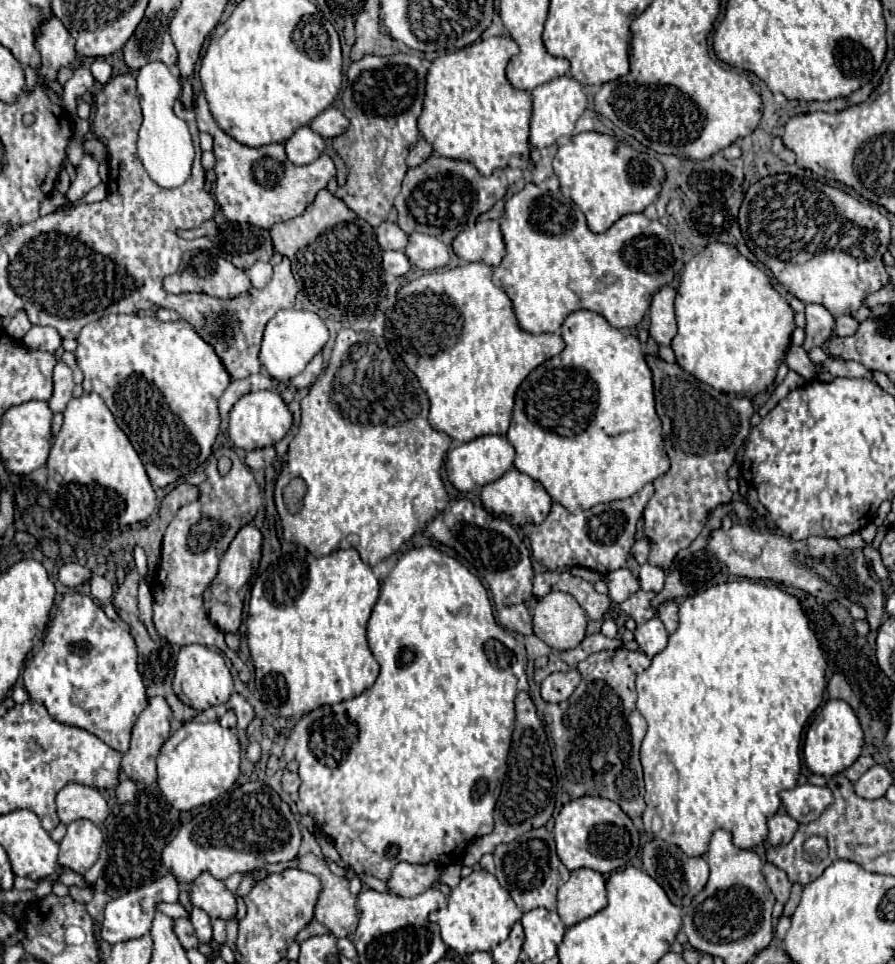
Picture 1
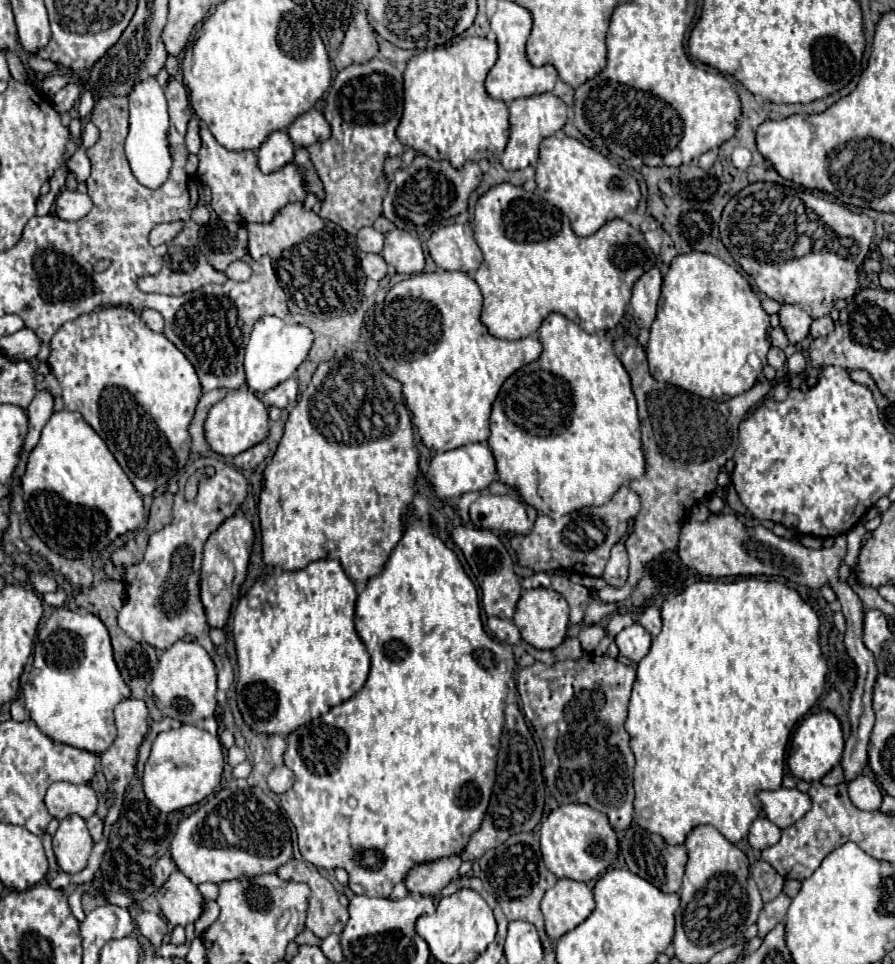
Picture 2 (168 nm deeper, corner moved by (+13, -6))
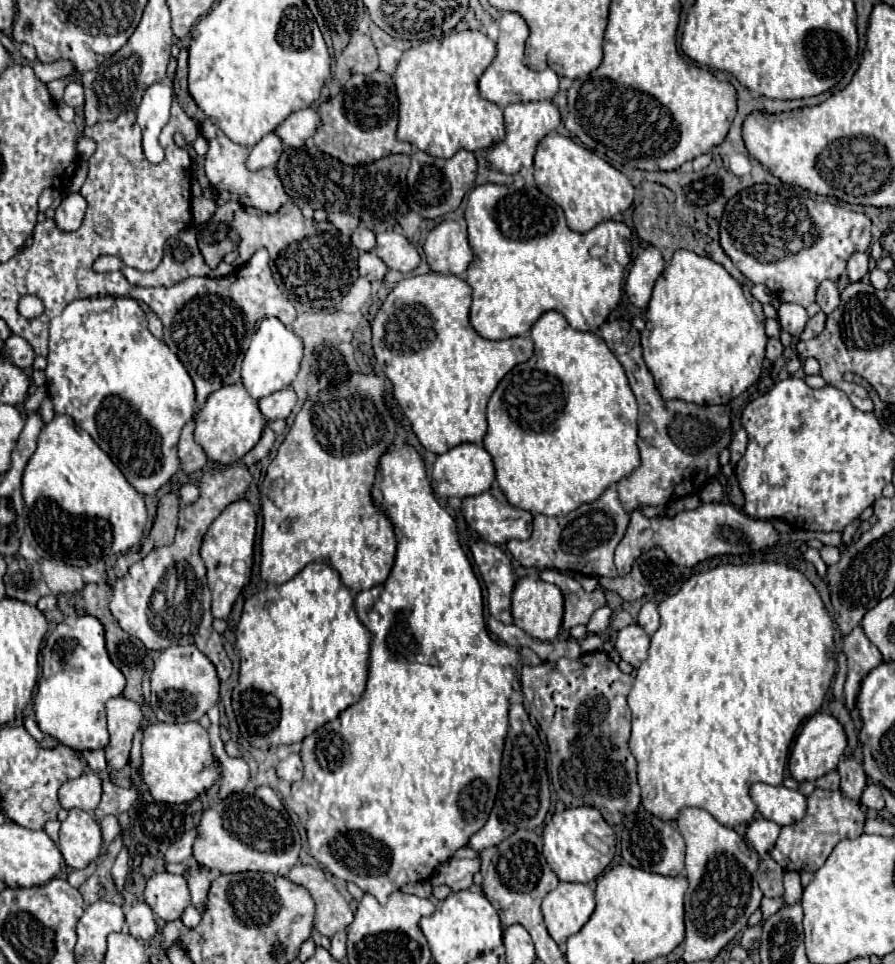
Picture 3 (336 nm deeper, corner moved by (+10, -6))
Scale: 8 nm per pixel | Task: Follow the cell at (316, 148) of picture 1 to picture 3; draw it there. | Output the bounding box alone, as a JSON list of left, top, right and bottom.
[247,133,283,171]

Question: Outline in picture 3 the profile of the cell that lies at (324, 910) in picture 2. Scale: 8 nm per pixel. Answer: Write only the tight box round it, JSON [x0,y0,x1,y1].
[287,865,353,937]

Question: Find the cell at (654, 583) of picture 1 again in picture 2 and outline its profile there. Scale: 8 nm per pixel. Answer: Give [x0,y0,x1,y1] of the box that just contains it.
[583,599,622,625]

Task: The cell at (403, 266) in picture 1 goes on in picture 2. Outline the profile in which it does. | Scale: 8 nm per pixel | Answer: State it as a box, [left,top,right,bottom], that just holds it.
[360,253,388,281]

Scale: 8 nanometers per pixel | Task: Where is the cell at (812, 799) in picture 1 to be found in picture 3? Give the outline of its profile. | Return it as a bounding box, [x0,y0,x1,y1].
[749,783,807,827]

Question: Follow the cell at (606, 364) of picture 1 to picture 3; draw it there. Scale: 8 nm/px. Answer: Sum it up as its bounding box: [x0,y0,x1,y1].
[485,311,639,517]

